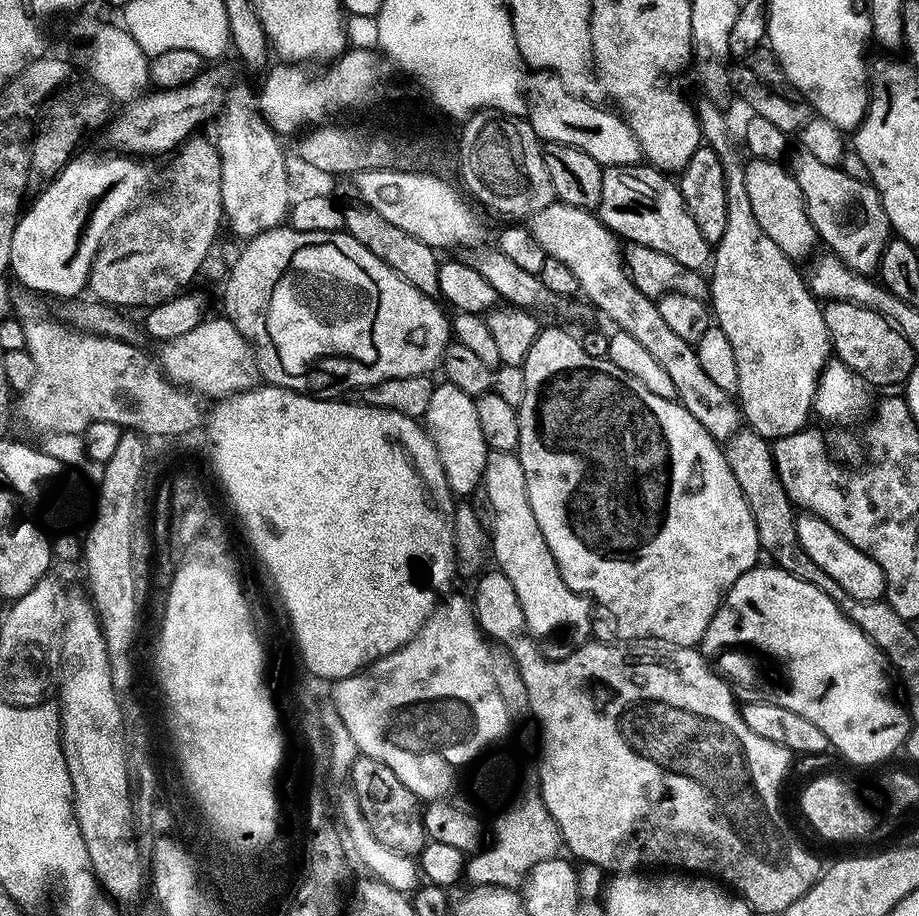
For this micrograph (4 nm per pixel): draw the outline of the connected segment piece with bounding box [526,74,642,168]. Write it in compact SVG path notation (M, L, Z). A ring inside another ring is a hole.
M540 74L537 77L536 85L533 88L531 85L530 88L526 119L541 141L576 147L594 158L594 162L609 168L641 163L638 138L634 138L623 115L615 111L607 112L606 109L599 108L599 103L572 92L560 76Z

